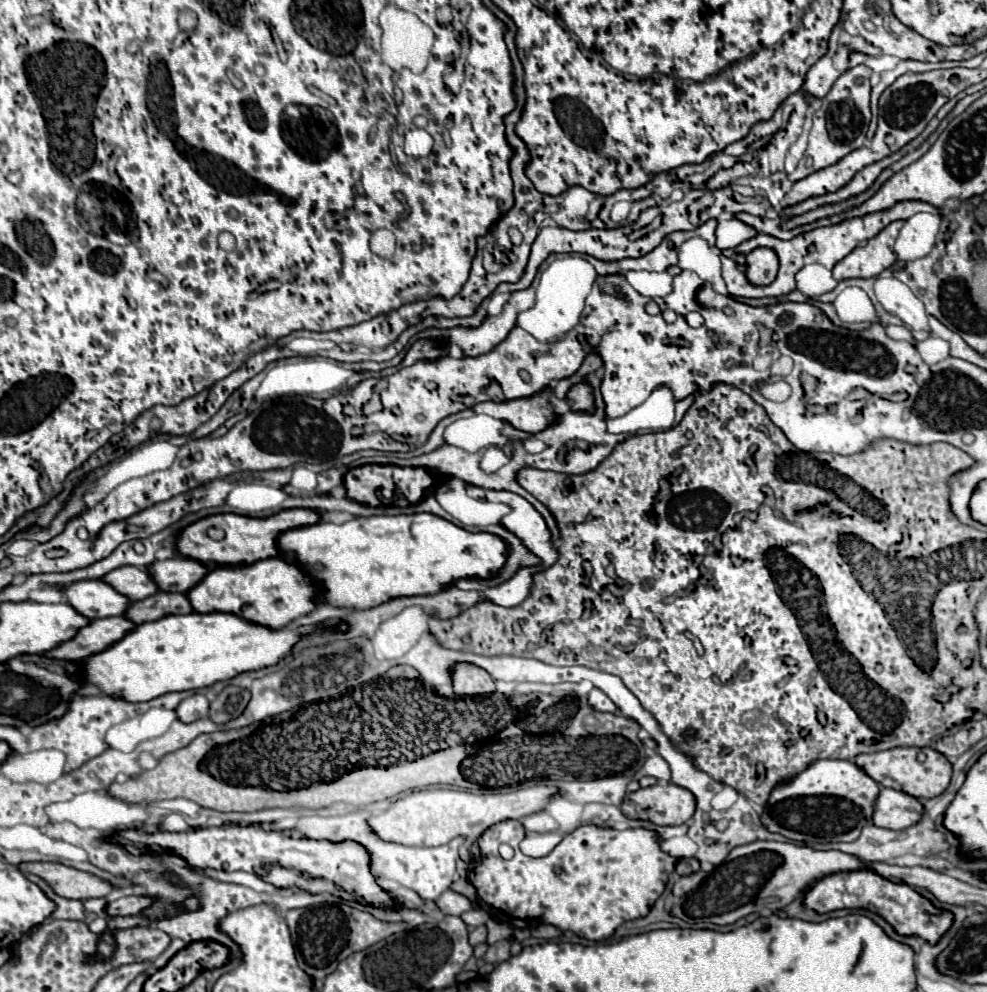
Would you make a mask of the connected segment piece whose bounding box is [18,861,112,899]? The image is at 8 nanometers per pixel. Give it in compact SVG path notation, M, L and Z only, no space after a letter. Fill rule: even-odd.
M42 861L40 863L20 863L18 869L22 873L34 873L42 877L54 889L56 895L68 897L68 899L106 897L112 891L110 883L90 873L66 867L62 863L42 863Z

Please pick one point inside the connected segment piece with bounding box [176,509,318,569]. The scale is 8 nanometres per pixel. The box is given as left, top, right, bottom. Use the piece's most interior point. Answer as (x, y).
(248, 539)

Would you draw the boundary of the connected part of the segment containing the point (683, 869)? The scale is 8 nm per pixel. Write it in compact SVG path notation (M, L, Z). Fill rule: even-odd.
M680 859L676 865L678 875L690 875L690 873L696 873L698 869L700 869L700 863L696 859Z

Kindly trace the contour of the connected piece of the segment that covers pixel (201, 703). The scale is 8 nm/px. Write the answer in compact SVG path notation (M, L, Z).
M194 693L176 707L176 713L184 723L192 723L196 719L208 717L208 699L202 693Z

